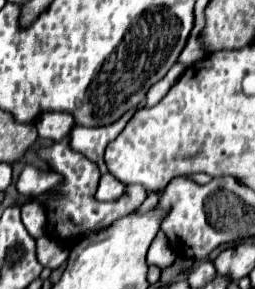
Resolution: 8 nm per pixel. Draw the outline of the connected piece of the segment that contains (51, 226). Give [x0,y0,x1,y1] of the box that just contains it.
[37,134,147,246]

